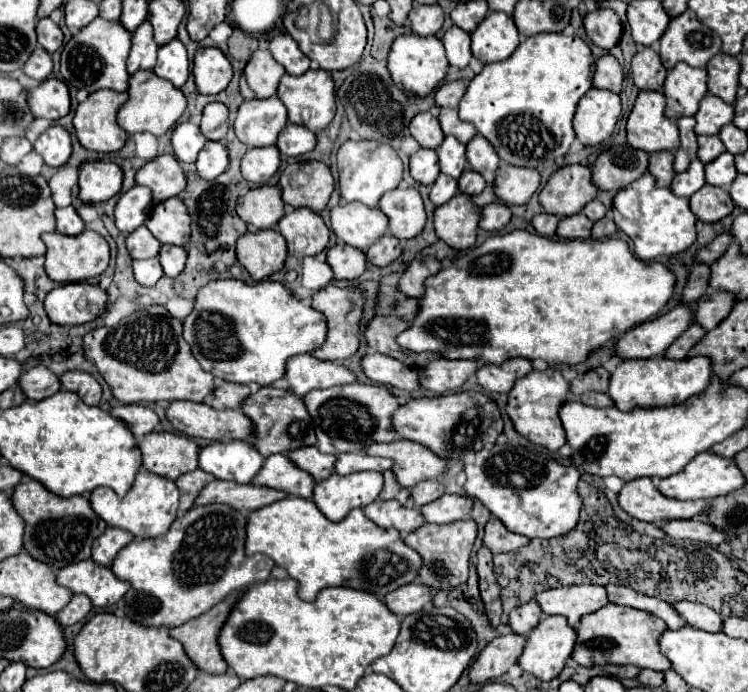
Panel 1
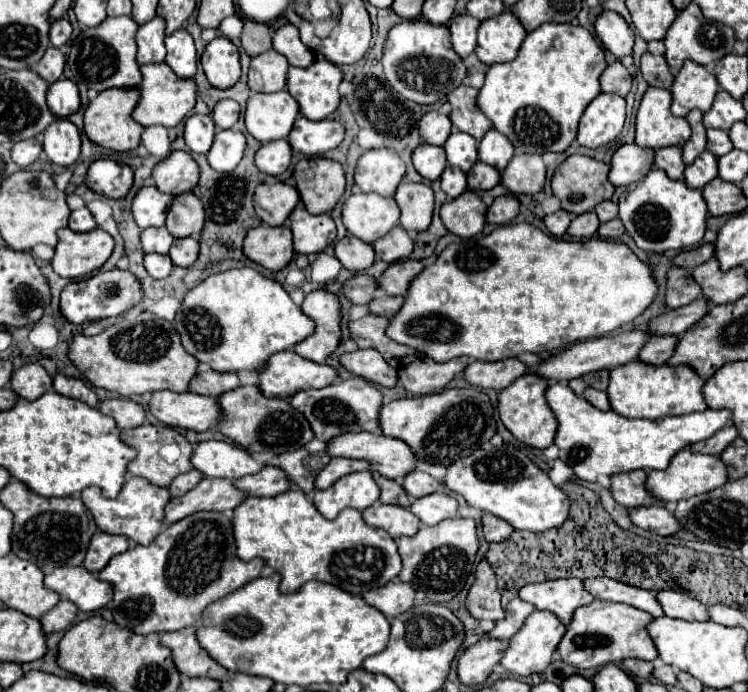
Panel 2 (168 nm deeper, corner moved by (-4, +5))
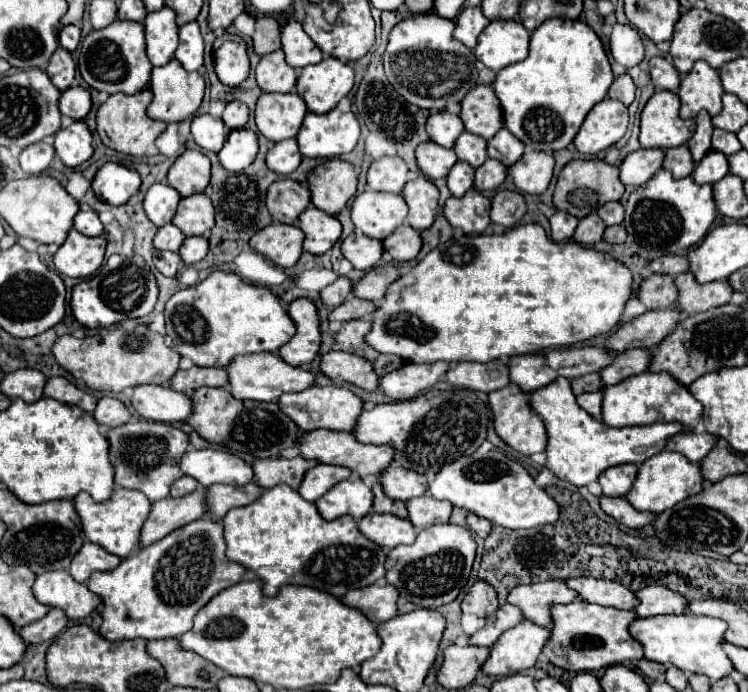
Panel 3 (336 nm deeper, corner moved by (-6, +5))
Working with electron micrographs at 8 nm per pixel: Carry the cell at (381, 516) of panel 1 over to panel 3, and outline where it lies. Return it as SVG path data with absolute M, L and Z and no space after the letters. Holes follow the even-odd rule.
M370 512L358 522L358 528L366 538L376 542L386 552L400 544L412 544L416 538L414 526L408 520L396 518L392 514Z

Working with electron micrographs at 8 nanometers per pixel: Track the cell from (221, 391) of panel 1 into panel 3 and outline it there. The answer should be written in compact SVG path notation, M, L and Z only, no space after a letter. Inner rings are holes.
M192 366L188 370L178 370L174 378L168 380L168 386L176 392L192 394L192 390L202 388L202 386L226 386L228 376L226 370L222 368L200 368Z

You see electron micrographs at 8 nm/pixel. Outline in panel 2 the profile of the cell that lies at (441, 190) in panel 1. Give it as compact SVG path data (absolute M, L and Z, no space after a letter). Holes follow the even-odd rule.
M448 166L446 170L444 170L444 174L442 174L442 190L446 192L446 196L452 200L452 198L456 198L456 196L460 196L468 186L466 186L466 174L462 172L462 170L458 170L458 168L452 168L452 166Z

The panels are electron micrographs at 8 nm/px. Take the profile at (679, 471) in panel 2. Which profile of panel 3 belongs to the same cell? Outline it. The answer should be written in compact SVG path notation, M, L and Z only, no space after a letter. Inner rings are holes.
M662 450L660 454L648 458L648 462L642 462L634 480L634 486L626 494L626 500L640 512L652 512L660 514L668 510L670 506L678 504L680 500L694 496L702 490L702 476L700 476L700 464L688 462L682 454L678 452L668 452Z

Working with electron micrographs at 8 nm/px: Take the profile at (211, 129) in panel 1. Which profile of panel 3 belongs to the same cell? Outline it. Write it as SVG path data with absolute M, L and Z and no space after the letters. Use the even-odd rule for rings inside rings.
M230 102L222 114L222 120L228 128L236 130L236 128L244 128L248 122L248 106L244 102Z

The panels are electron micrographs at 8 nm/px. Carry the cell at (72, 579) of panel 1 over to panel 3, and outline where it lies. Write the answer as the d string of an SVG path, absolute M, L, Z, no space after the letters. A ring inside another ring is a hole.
M64 570L36 576L32 592L42 604L64 610L68 620L82 620L102 604L102 600L92 594L86 584L78 584Z

